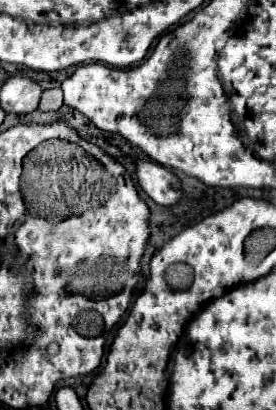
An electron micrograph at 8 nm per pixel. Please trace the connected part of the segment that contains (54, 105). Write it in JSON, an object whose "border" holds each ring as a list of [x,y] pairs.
{"border":[[[47,89],[41,95],[39,109],[41,111],[57,111],[63,105],[63,91],[61,89]]]}

